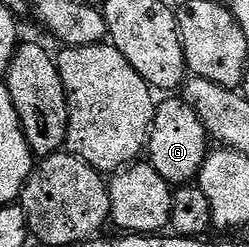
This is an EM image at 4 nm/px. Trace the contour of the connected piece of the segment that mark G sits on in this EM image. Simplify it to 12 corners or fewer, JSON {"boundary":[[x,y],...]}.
{"boundary":[[161,99],[146,149],[168,184],[199,177],[210,137],[183,99]]}

